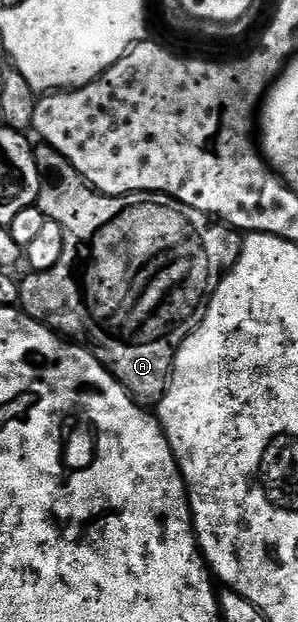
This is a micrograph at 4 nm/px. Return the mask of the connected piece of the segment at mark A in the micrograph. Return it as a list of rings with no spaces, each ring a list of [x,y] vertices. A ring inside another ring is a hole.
[[[40,141],[34,147],[35,163],[39,169],[39,211],[46,216],[47,221],[61,224],[61,232],[65,232],[65,249],[61,252],[61,260],[53,264],[53,268],[28,273],[27,279],[19,282],[19,306],[24,314],[33,320],[42,322],[51,330],[58,332],[62,337],[80,345],[90,352],[104,368],[127,389],[128,394],[144,408],[154,407],[162,400],[167,390],[167,384],[171,376],[171,369],[175,363],[175,353],[179,351],[179,345],[195,331],[199,325],[199,319],[207,310],[215,289],[219,286],[219,279],[231,269],[231,265],[239,258],[243,247],[243,238],[240,231],[231,229],[226,222],[218,221],[209,214],[202,214],[197,208],[189,208],[189,204],[181,204],[176,198],[167,194],[102,194],[94,190],[53,148],[49,143]]]

